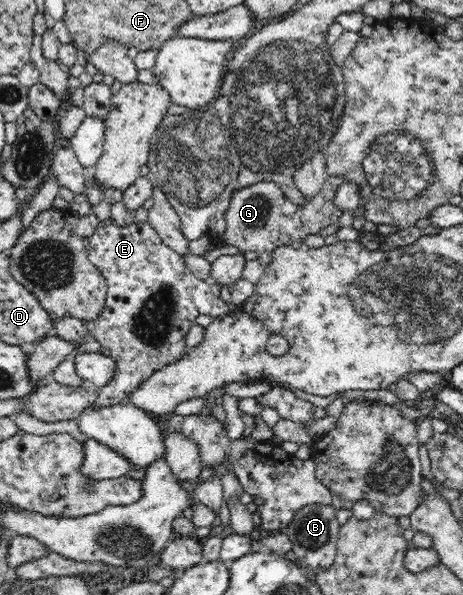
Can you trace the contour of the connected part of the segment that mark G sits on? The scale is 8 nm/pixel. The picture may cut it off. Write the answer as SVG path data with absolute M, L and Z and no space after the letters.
M328 176L321 192L313 198L307 198L306 205L299 208L283 195L281 188L273 181L256 183L237 188L228 200L224 211L226 222L222 242L225 246L235 246L240 253L257 252L258 260L265 269L271 266L273 252L285 244L305 243L307 236L318 234L329 224L337 223L342 212L332 203L336 190L345 182L340 176Z

